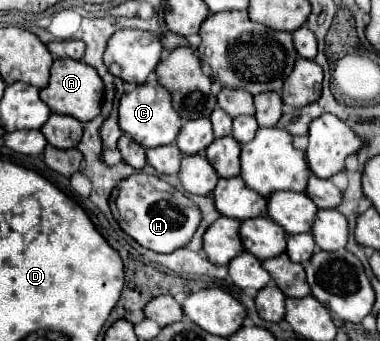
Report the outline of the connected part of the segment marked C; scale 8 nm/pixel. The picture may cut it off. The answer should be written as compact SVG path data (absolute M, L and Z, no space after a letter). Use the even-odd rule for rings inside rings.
M151 75L145 83L137 85L131 93L125 93L119 101L119 129L129 135L135 143L141 147L161 147L171 145L177 139L177 133L181 129L181 117L171 105L171 95L157 83L157 79Z

